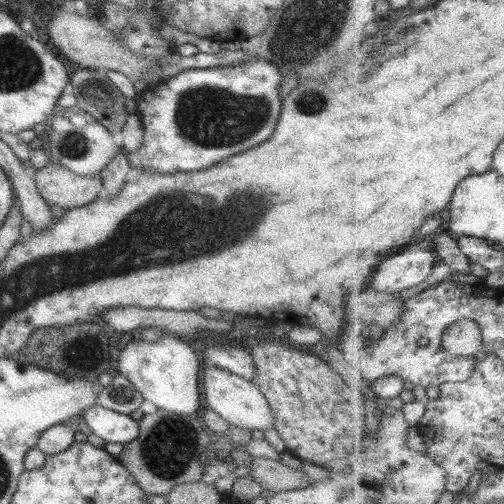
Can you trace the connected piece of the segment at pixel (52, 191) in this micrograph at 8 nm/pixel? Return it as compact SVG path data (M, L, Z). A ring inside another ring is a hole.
M50 160L31 171L36 191L47 205L73 209L90 204L101 190L100 178L73 174Z

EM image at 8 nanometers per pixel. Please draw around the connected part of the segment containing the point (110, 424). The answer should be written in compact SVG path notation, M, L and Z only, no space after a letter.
M97 404L86 408L82 414L87 432L107 442L125 444L139 434L138 422L129 415L117 413Z

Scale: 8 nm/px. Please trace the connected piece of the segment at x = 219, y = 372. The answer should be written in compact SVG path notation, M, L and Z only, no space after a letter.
M204 366L203 368L203 398L207 408L216 412L229 425L264 431L274 428L272 416L259 389L249 379L227 372L219 367Z

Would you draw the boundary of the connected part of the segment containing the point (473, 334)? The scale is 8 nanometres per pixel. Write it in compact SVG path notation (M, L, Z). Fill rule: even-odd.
M460 320L452 324L442 336L447 353L459 359L474 357L483 350L482 330L474 320Z

